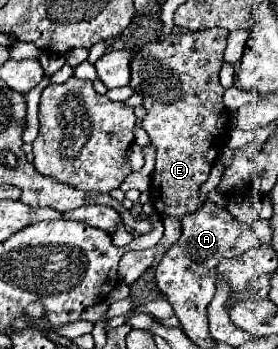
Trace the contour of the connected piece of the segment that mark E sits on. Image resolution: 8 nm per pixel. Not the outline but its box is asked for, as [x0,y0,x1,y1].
[119,28,229,284]

